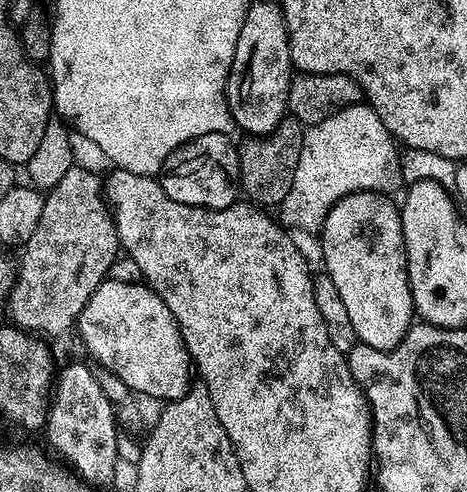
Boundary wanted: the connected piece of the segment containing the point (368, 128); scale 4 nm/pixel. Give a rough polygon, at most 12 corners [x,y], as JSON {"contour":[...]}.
{"contour":[[365,102],[305,128],[281,222],[393,192],[400,151]]}

